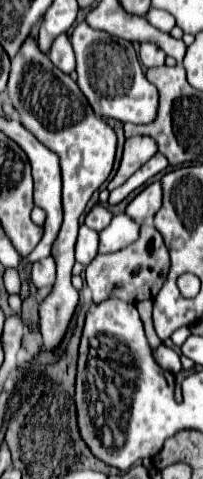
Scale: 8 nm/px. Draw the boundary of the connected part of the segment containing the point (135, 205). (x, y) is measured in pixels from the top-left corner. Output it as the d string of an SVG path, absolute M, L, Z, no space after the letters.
M153 182L129 202L125 214L129 214L129 218L133 218L135 222L141 222L151 220L159 208L161 208L161 184Z

